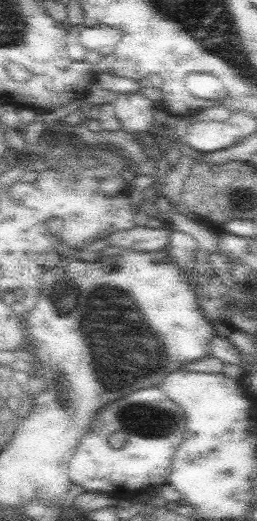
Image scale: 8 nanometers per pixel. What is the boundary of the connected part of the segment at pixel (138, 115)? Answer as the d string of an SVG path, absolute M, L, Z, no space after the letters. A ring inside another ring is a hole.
M141 88L135 93L117 93L113 106L121 130L125 132L147 132L154 129L155 102L143 93Z

